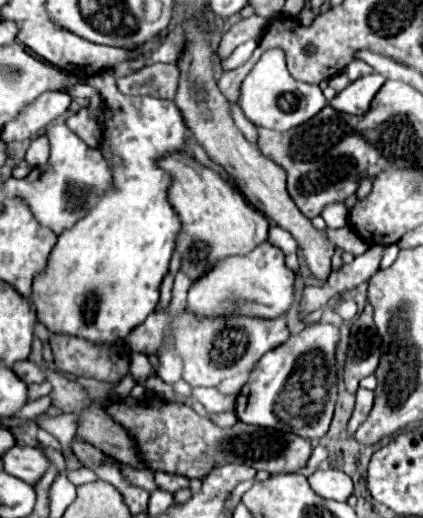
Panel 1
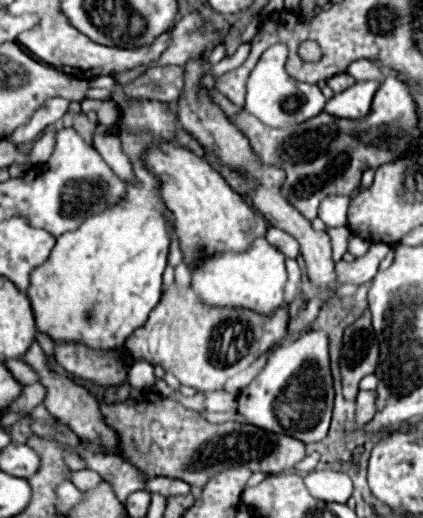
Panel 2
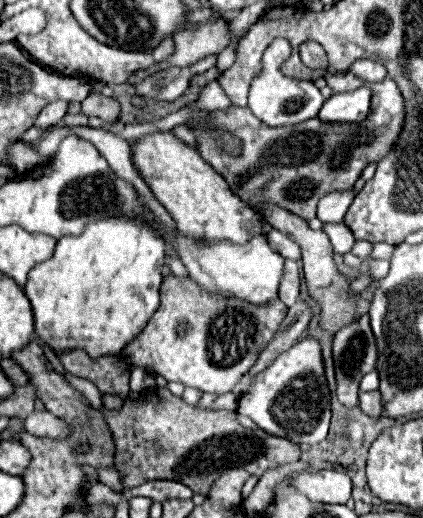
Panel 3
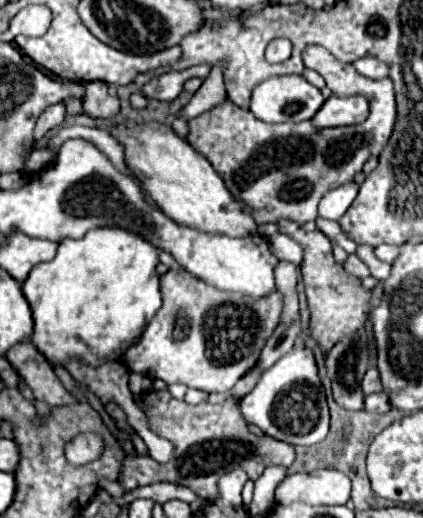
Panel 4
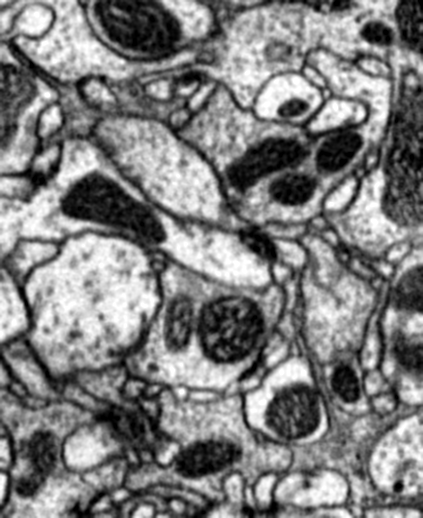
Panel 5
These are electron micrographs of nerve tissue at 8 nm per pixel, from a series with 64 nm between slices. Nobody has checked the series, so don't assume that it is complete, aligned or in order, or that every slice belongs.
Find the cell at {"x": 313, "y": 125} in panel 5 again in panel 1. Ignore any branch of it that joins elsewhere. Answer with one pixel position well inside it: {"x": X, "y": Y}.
{"x": 355, "y": 99}

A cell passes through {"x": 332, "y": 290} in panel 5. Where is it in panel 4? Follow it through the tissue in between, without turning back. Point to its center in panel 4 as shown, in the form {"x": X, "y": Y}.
{"x": 339, "y": 304}

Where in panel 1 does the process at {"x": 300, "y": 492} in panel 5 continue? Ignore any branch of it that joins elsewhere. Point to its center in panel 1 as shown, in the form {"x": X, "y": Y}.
{"x": 334, "y": 485}

